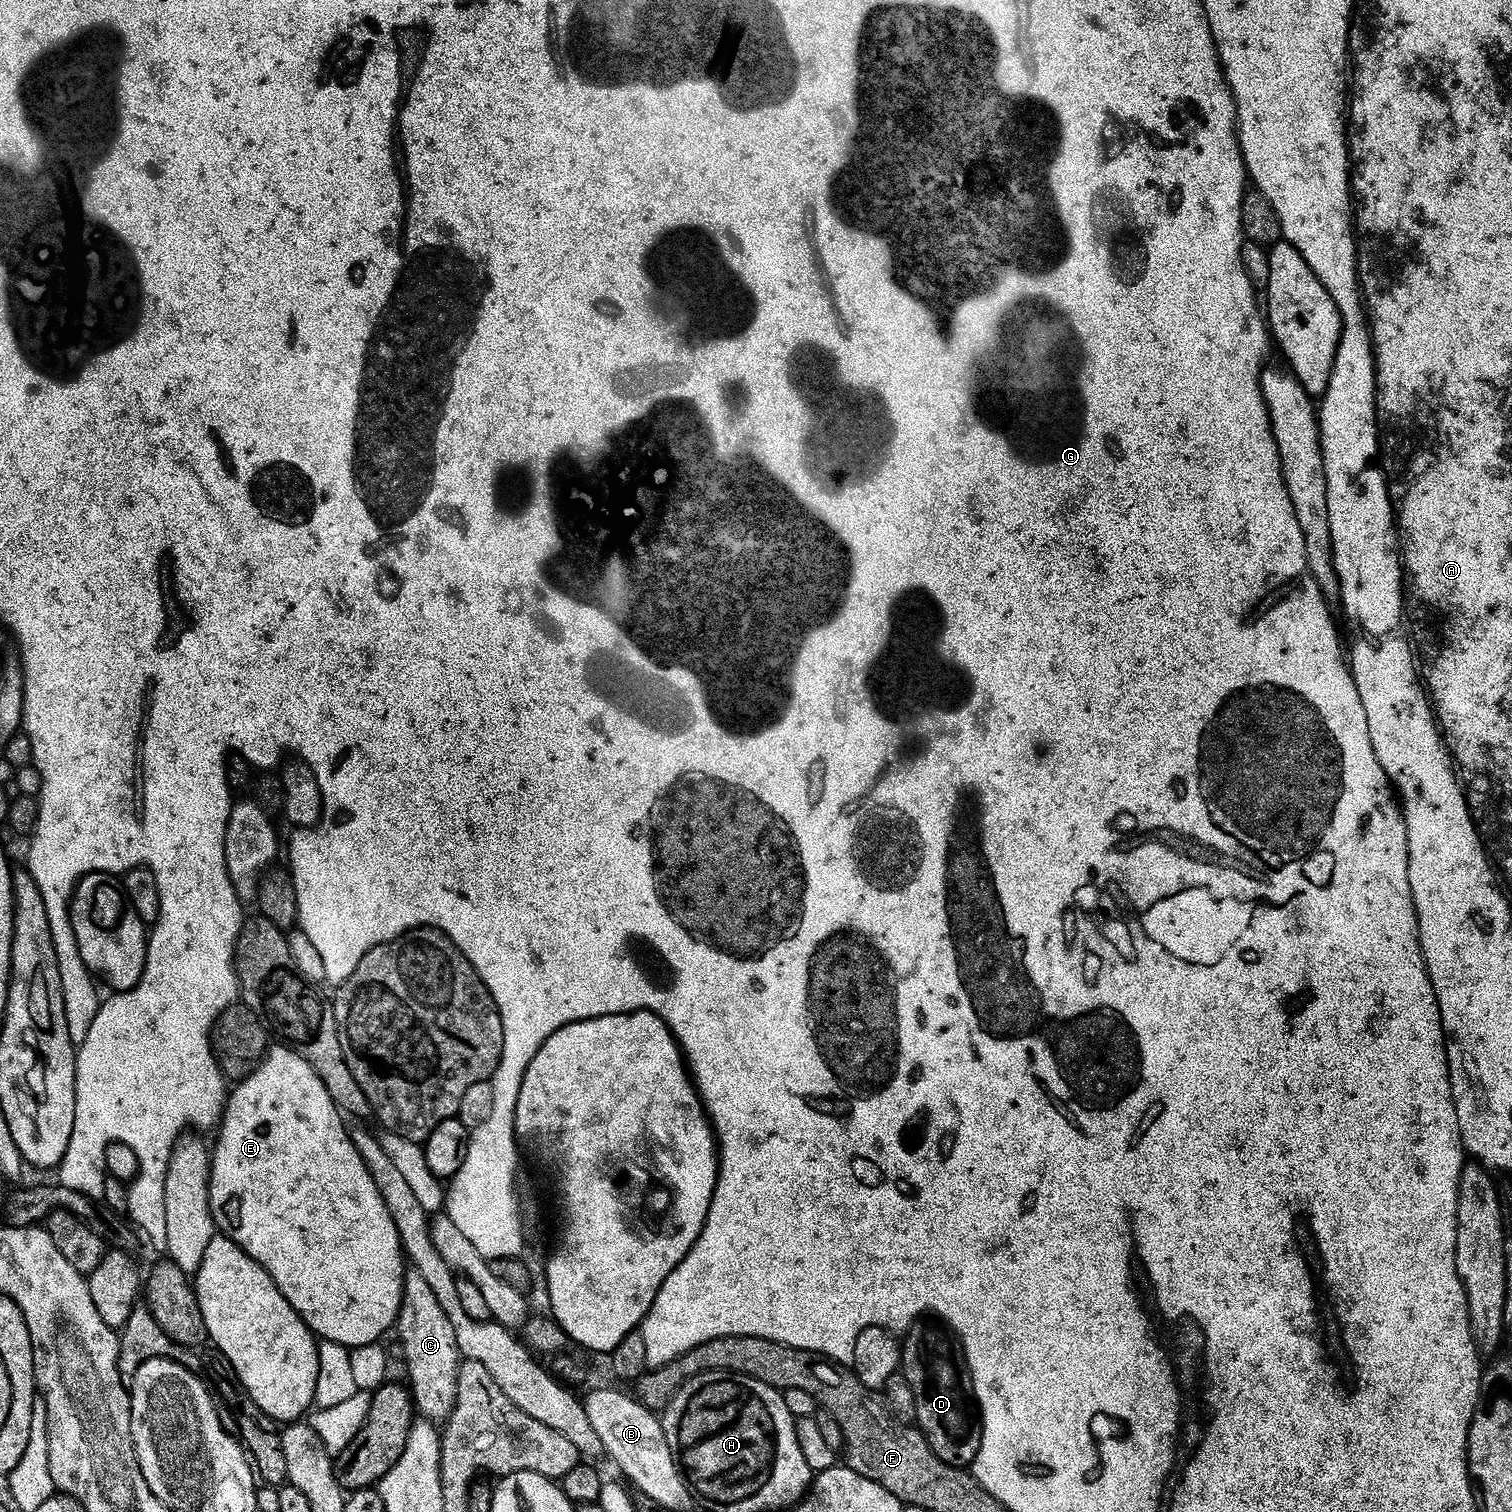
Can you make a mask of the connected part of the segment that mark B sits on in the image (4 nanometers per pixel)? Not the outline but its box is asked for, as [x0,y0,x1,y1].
[582,1388,690,1508]

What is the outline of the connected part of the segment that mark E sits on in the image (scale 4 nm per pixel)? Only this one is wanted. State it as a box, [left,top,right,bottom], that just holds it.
[208,1043,406,1349]

